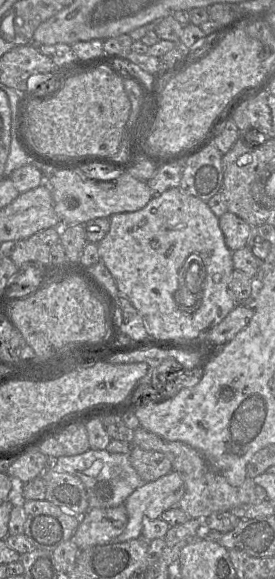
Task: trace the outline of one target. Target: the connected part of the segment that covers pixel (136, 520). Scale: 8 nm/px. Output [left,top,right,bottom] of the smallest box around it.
[111,470,184,543]

